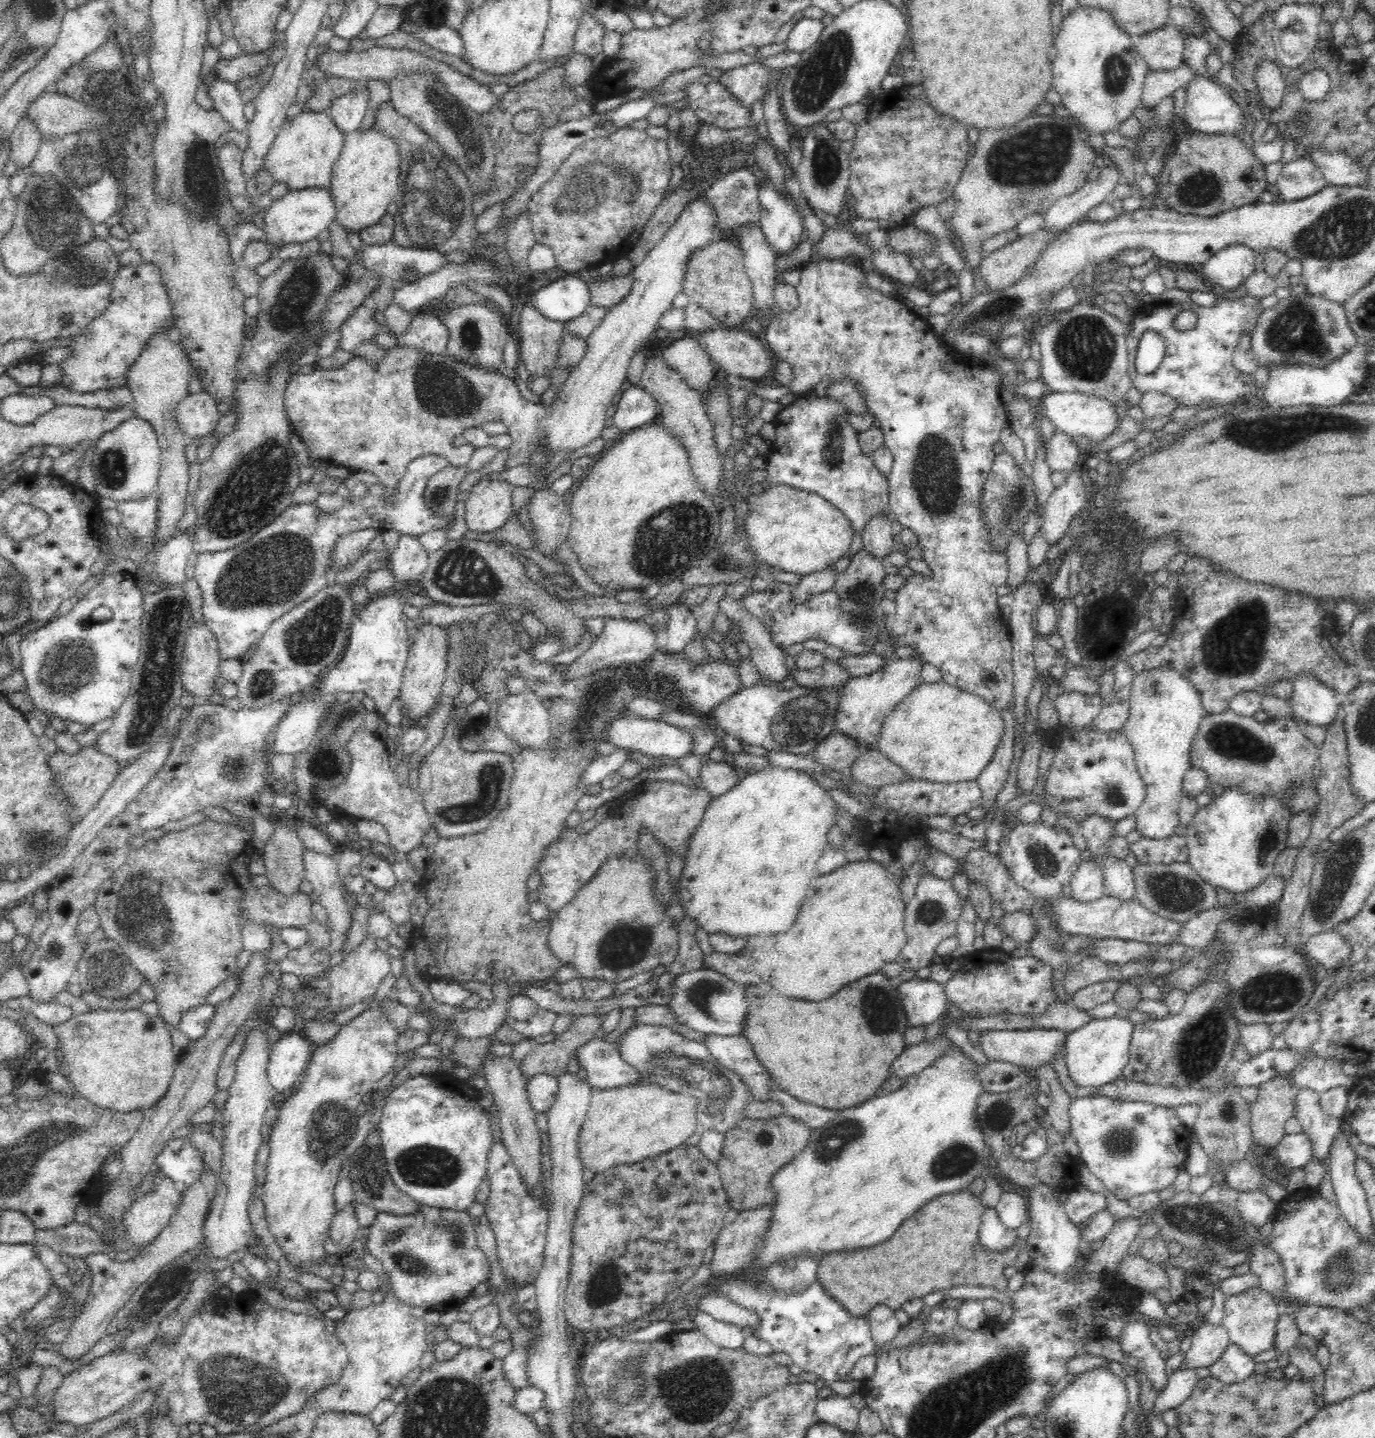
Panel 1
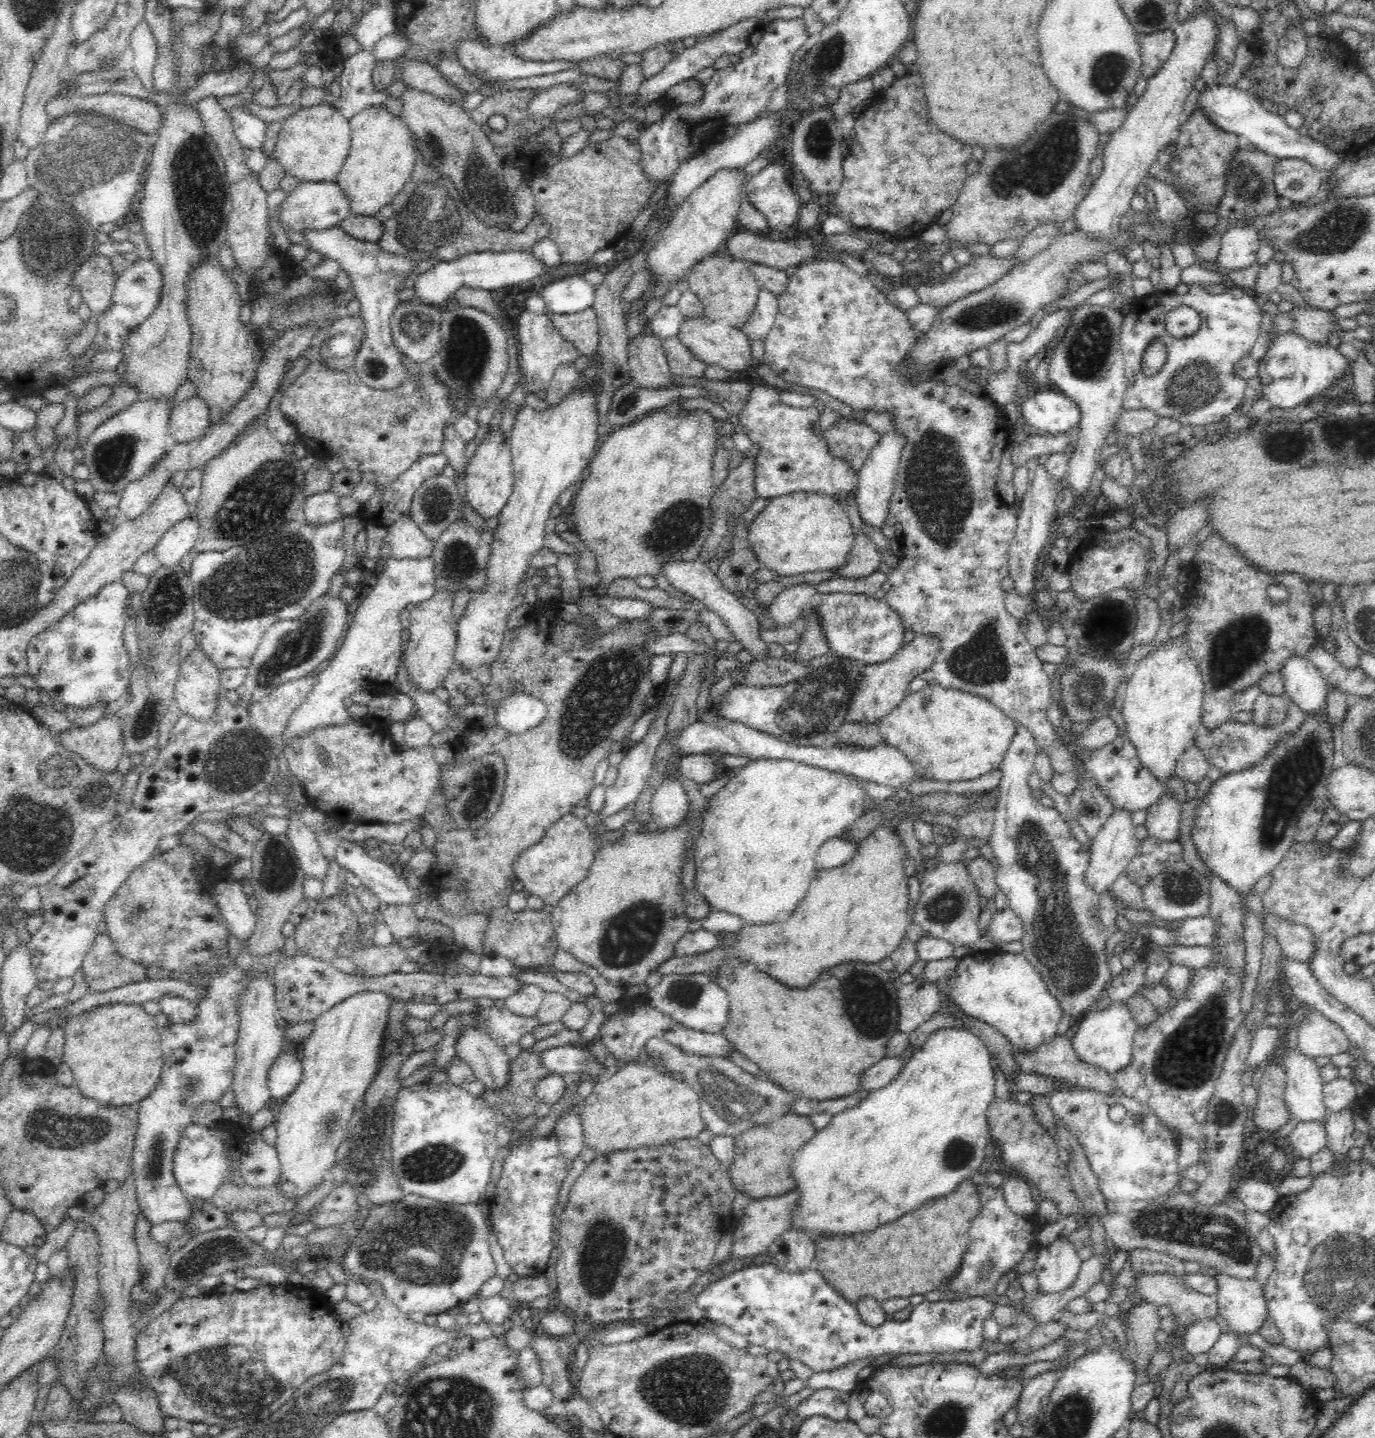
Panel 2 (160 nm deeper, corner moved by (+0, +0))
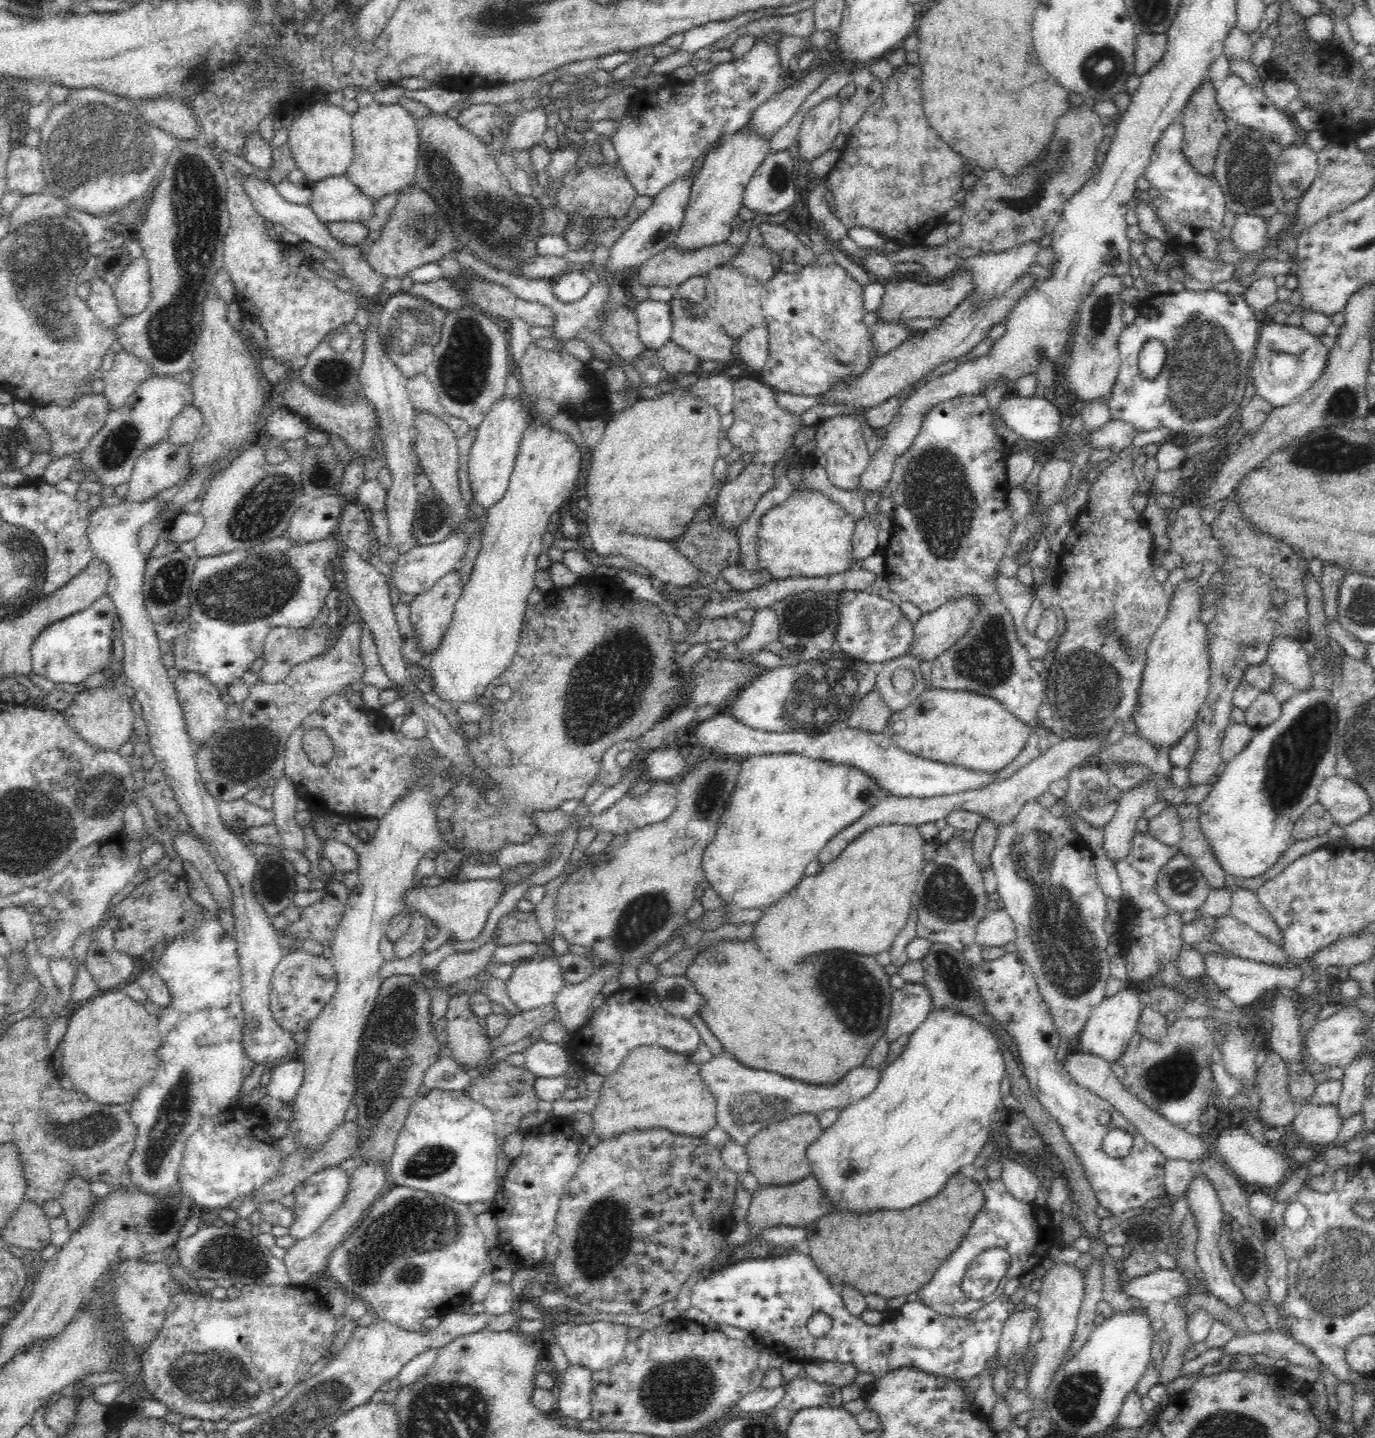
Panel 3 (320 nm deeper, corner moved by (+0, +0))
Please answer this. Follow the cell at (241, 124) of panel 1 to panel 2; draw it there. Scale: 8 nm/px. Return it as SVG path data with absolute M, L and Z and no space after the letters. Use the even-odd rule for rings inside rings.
M234 108L229 115L234 127L234 134L237 136L242 150L263 150L267 122L242 108Z

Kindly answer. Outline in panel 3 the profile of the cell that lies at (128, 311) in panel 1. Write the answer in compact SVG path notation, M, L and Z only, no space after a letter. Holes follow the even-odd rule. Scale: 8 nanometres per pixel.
M143 256L131 261L114 289L118 307L124 316L138 315L146 308L151 300L151 284L148 263Z

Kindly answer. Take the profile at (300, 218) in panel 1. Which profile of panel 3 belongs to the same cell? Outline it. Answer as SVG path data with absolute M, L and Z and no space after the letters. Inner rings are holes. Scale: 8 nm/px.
M346 174L313 183L310 208L324 223L366 223L374 215L378 200L366 196Z

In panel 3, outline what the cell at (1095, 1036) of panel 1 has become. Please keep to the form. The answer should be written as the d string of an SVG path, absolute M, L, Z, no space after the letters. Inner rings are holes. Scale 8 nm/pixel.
M1128 984L1116 994L1102 999L1098 1005L1091 1008L1090 1016L1079 1037L1080 1050L1102 1056L1102 1059L1112 1063L1117 1061L1124 1052L1126 1044L1137 1032L1137 1026L1143 1006L1140 1004L1138 989Z

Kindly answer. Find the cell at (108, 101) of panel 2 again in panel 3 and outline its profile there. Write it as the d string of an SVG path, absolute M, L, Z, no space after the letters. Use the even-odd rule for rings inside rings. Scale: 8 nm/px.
M178 98L135 101L134 104L148 124L155 124L180 141L196 140L203 134L192 110L179 102Z

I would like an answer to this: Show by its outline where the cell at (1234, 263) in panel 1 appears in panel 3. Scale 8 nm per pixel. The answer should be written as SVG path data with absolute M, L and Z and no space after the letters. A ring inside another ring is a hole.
M1238 214L1234 218L1231 238L1232 242L1245 252L1254 252L1267 245L1267 222L1257 214Z

